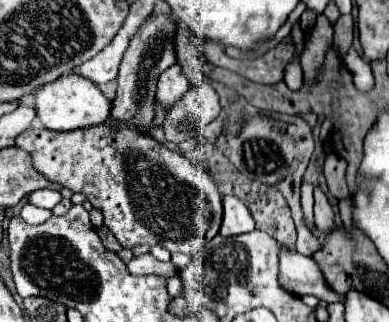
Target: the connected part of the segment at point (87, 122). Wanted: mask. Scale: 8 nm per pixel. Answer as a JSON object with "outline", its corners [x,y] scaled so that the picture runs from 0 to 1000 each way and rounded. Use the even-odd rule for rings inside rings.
{"outline":[[[162,233],[147,252],[111,264],[90,289],[90,314],[95,314],[95,370],[111,382],[116,401],[131,407],[193,407],[244,394],[270,382],[285,345],[285,314],[254,283],[254,270],[239,252],[208,233]]]}

